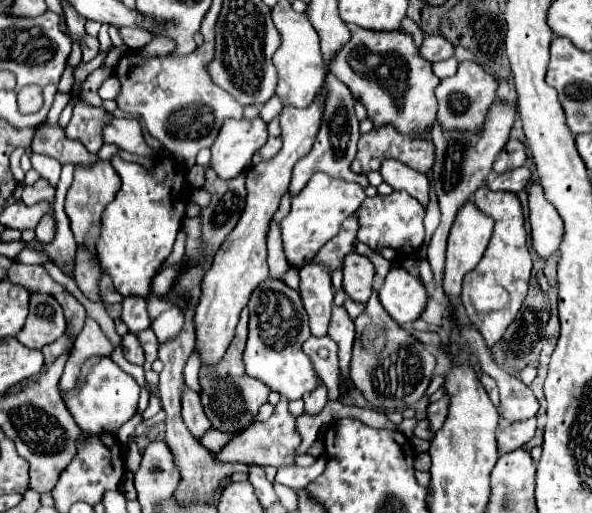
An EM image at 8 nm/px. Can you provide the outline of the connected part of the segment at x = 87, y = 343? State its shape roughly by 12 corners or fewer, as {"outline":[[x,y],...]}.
{"outline":[[86,317],[60,379],[62,391],[76,387],[88,357],[110,355],[112,343]]}

